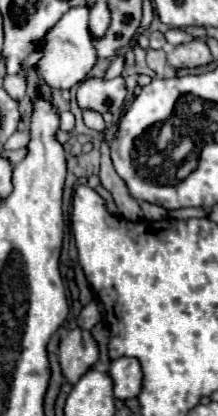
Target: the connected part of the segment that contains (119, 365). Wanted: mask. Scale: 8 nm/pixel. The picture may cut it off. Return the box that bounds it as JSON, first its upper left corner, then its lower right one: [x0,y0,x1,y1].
[108,358,142,400]

